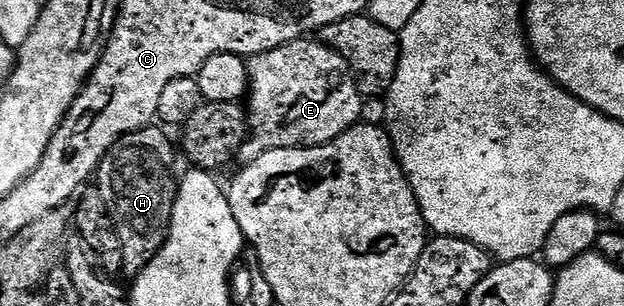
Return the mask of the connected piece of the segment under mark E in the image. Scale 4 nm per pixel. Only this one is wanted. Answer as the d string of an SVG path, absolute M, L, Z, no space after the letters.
M301 38L248 60L248 95L246 119L250 135L240 146L241 161L256 160L271 148L313 148L338 138L348 128L361 123L365 97L360 94L357 73L342 58L340 52L328 47L319 39Z

